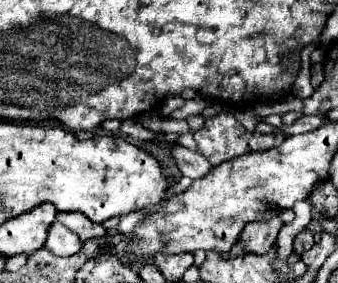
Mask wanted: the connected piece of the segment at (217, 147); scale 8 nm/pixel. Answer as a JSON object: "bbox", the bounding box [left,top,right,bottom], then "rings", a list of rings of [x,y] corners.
{"bbox":[193,112,283,166],"rings":[[[219,112],[217,116],[205,120],[203,128],[193,134],[197,142],[197,152],[203,154],[211,166],[219,166],[225,160],[231,160],[245,152],[277,148],[283,136],[251,134],[239,132],[239,122],[229,112]]]}

